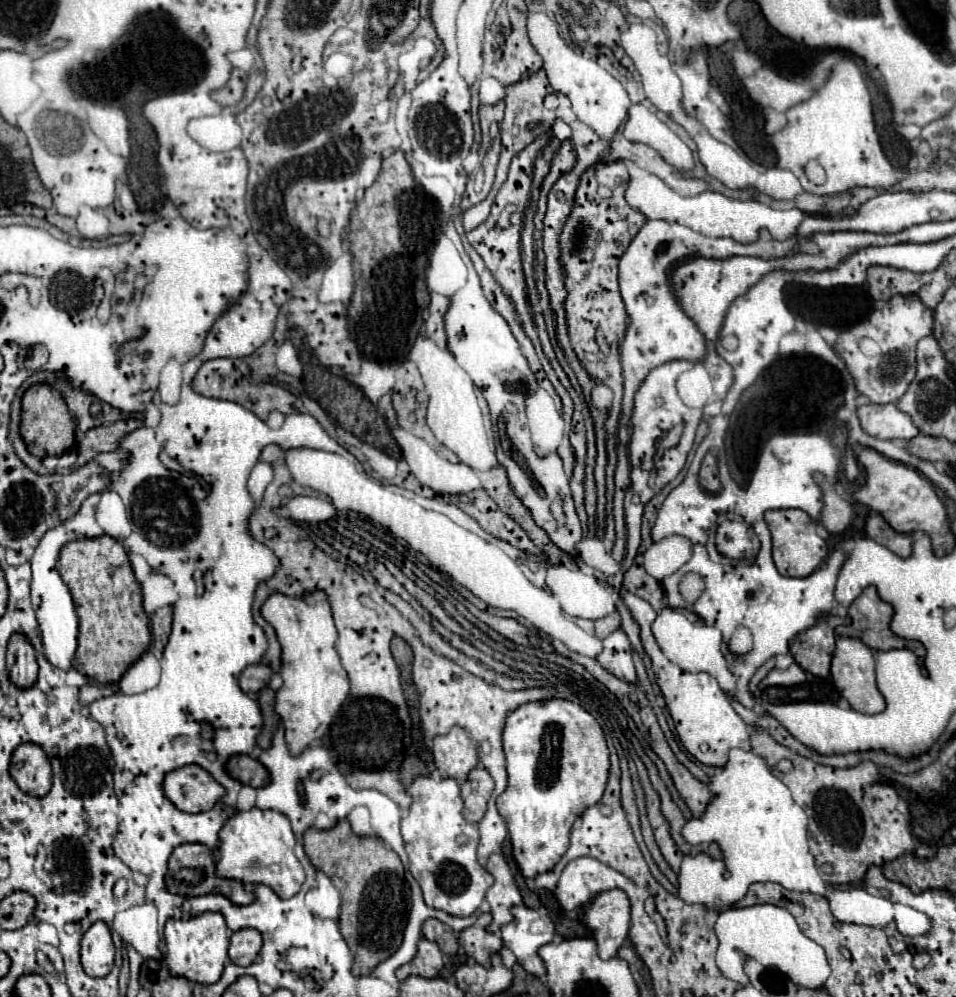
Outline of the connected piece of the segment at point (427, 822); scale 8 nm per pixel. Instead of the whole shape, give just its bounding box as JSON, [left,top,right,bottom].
[402,777,494,917]

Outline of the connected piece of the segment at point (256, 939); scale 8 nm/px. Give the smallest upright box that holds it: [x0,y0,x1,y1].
[228,929,262,965]

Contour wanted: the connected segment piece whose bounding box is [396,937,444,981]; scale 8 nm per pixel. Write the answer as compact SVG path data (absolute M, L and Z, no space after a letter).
M420 939L418 943L418 953L416 957L402 965L398 971L396 971L396 977L400 981L404 981L406 977L410 975L420 975L420 977L426 977L426 979L432 979L440 973L440 969L444 967L444 961L442 961L442 951L436 943L428 941L428 939Z

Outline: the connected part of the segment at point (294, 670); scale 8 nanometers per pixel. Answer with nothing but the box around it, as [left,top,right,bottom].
[262,591,350,755]

